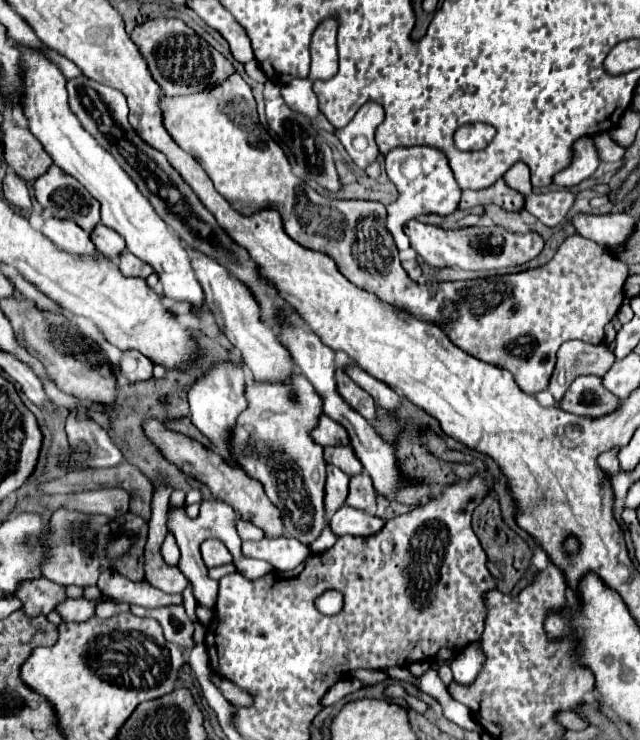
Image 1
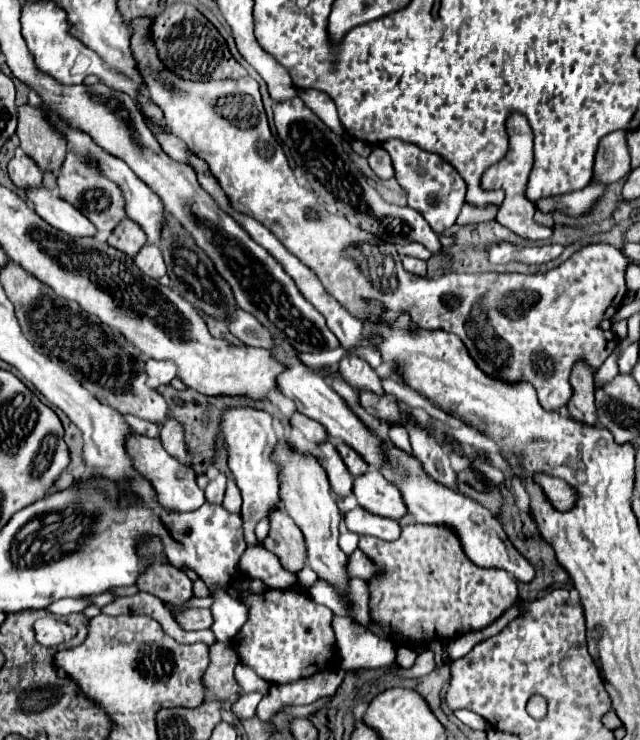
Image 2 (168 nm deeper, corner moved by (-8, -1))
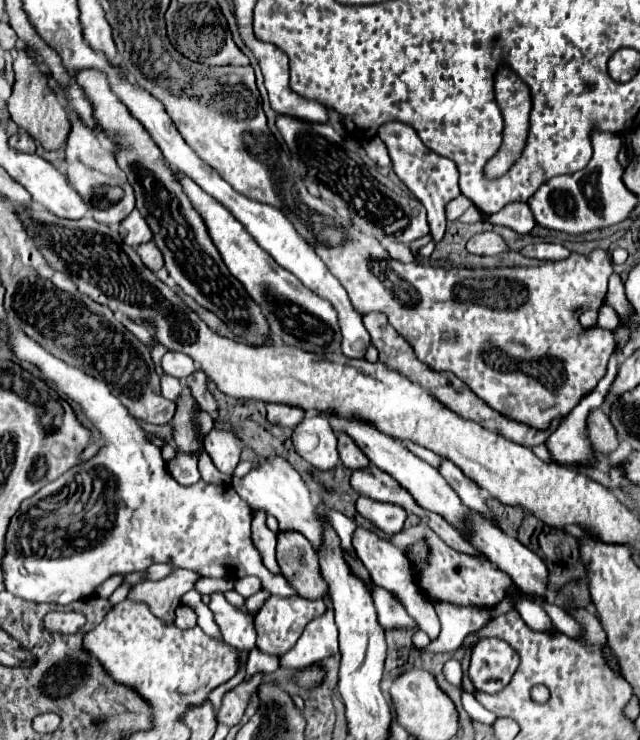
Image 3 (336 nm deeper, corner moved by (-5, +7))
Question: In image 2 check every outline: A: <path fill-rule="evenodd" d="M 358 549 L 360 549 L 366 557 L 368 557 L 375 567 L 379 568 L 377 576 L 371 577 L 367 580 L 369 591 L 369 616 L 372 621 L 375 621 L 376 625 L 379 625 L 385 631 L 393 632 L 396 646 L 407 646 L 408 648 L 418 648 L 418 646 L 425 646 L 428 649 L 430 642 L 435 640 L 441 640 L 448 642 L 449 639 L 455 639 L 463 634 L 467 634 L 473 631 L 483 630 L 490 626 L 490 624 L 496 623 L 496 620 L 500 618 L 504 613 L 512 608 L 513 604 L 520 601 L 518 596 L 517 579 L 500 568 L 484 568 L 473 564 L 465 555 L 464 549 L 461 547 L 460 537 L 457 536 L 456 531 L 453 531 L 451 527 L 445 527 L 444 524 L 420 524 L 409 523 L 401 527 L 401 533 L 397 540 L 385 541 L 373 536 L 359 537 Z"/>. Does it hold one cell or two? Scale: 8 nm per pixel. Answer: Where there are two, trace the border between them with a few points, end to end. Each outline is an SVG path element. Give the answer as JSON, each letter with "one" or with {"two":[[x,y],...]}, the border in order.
{"A":"one"}

